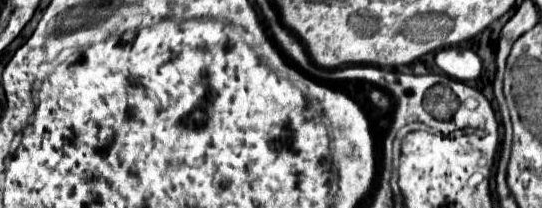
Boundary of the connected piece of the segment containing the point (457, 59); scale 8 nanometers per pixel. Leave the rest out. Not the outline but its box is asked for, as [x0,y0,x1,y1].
[435,47,481,81]

